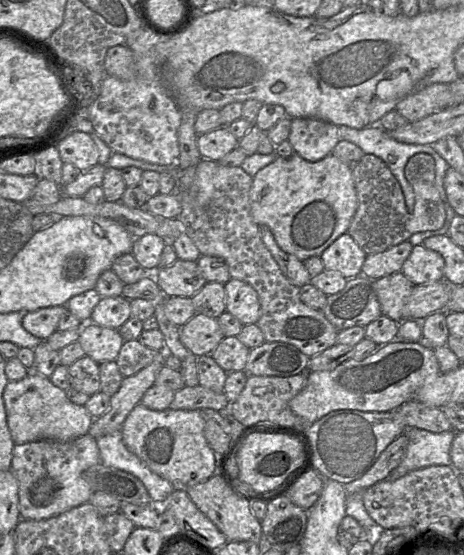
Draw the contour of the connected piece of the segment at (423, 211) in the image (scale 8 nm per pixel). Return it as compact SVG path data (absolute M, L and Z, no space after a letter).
M365 154L352 168L358 207L348 233L367 254L376 254L407 241L413 234L435 231L443 227L445 208L443 202L427 201L415 196L413 212L407 210L399 182L386 163L373 154Z

